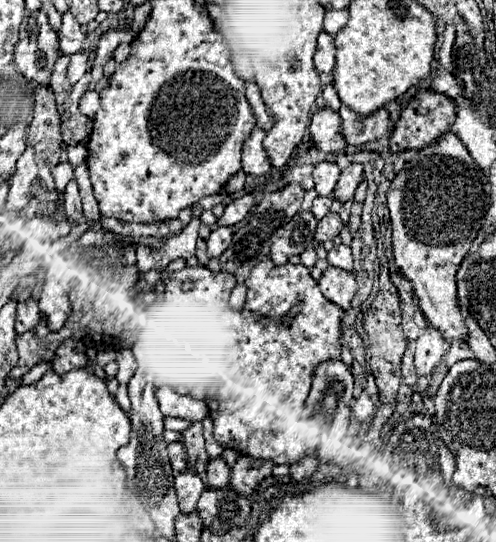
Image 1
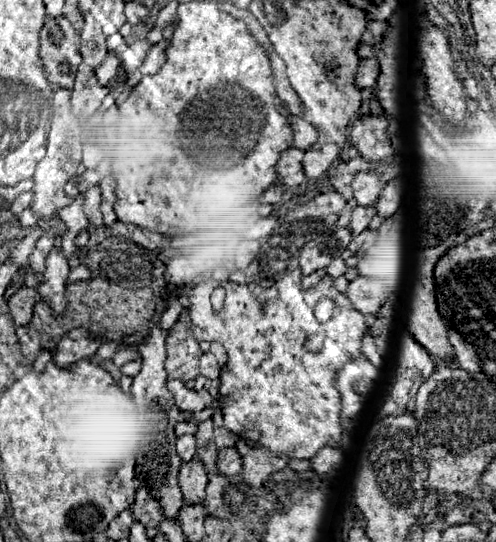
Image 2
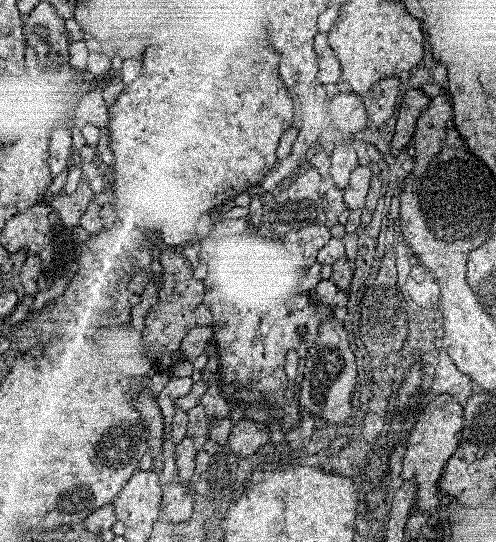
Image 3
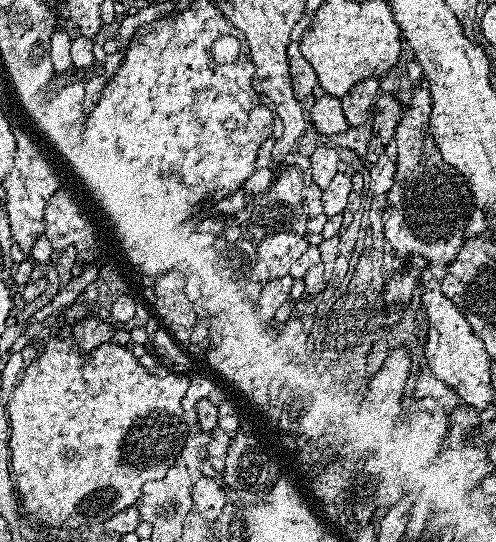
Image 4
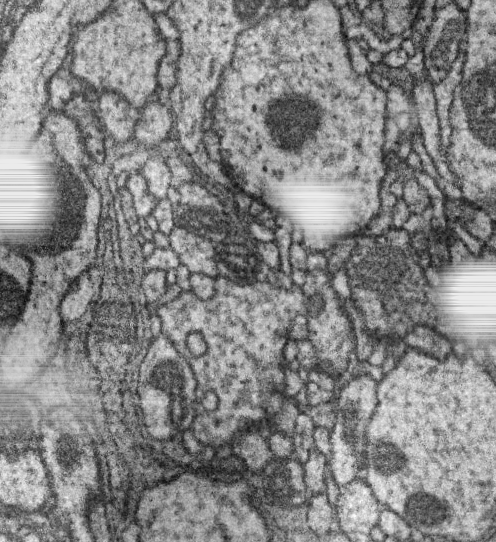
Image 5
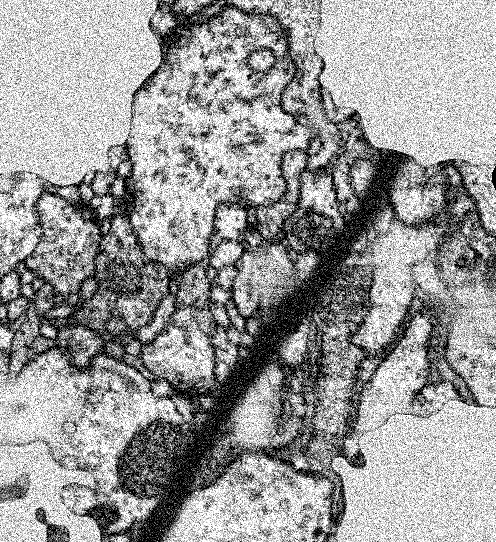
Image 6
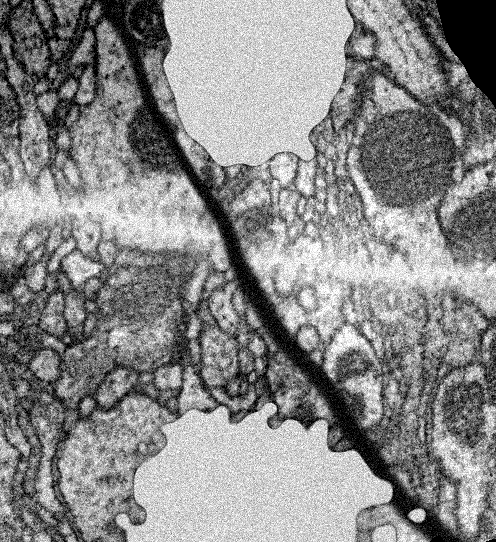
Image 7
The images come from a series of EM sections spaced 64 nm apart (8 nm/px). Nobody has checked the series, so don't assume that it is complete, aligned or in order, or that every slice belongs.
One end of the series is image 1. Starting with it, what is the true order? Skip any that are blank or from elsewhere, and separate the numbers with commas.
1, 2, 7, 5, 3, 4, 6

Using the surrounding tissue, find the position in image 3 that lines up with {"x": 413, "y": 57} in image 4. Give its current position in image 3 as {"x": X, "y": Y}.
{"x": 431, "y": 51}

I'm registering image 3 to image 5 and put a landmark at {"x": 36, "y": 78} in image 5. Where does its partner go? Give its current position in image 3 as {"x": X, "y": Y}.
{"x": 462, "y": 70}

